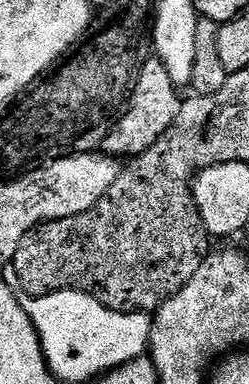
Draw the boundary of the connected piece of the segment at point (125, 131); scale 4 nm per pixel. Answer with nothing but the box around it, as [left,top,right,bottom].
[102,58,182,157]

